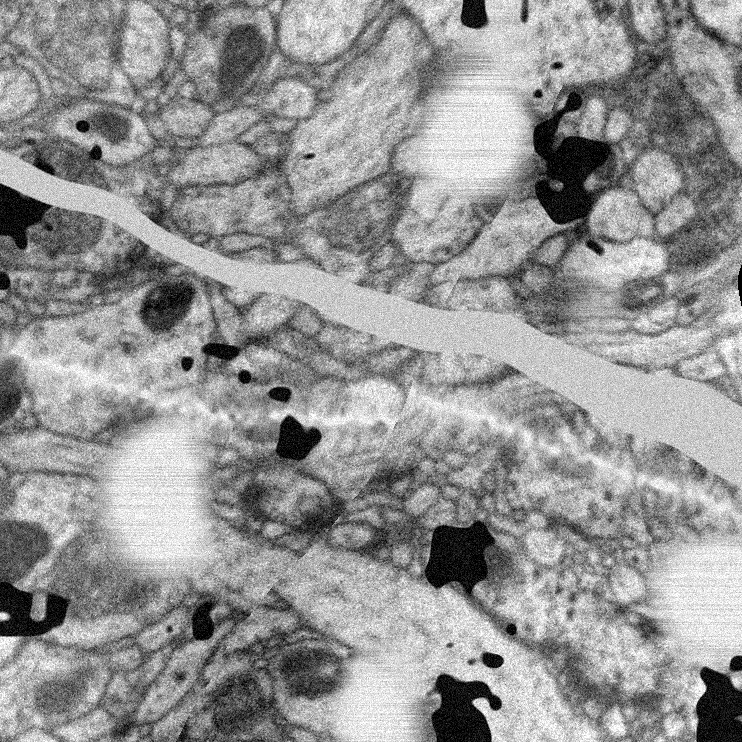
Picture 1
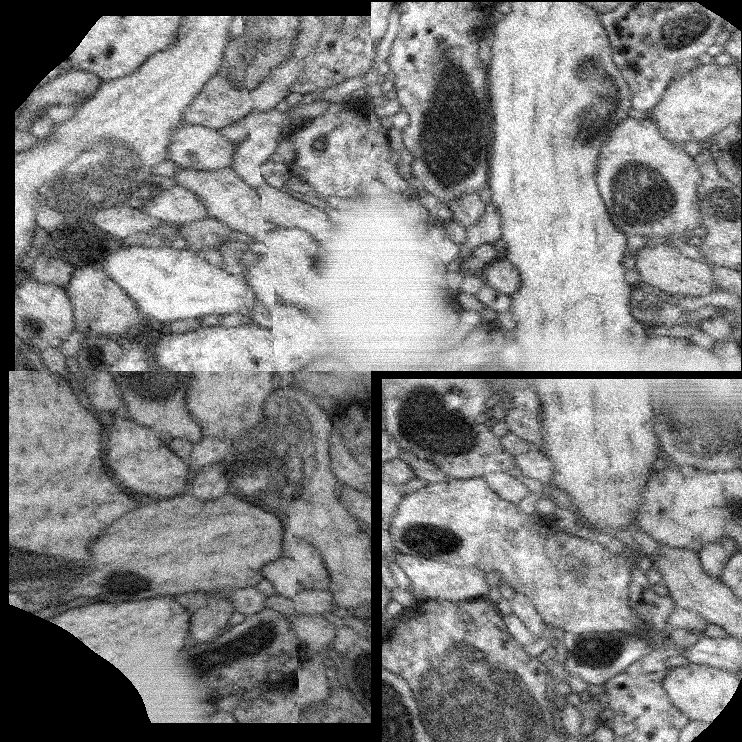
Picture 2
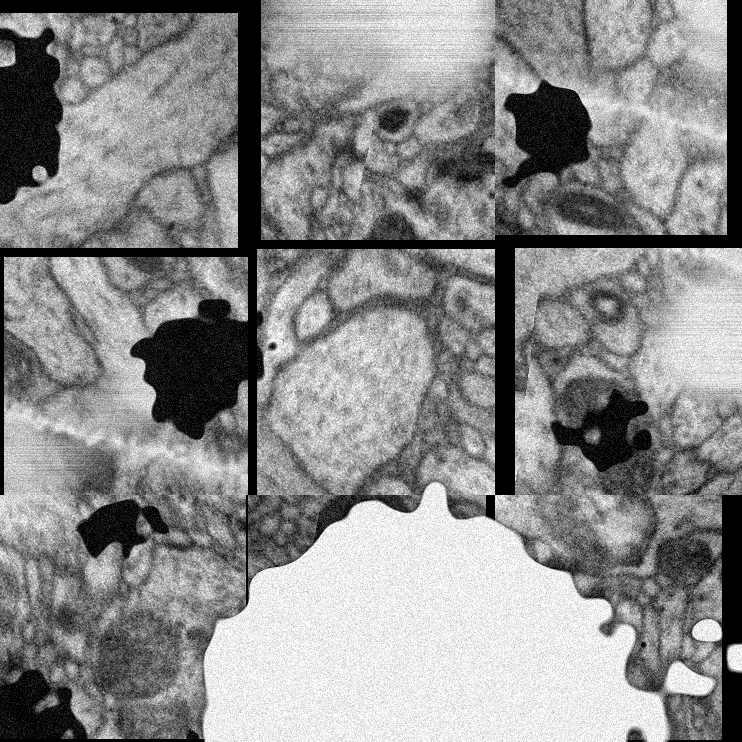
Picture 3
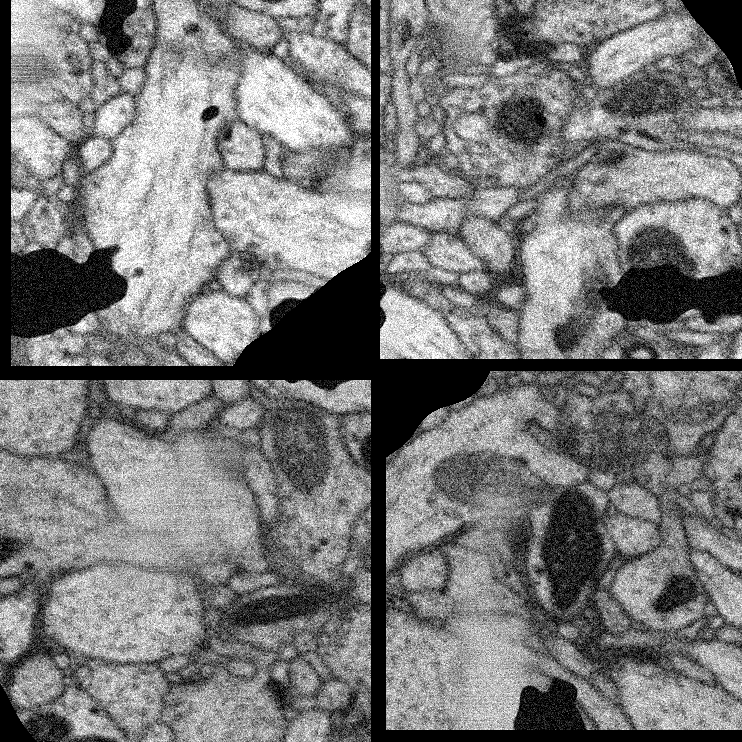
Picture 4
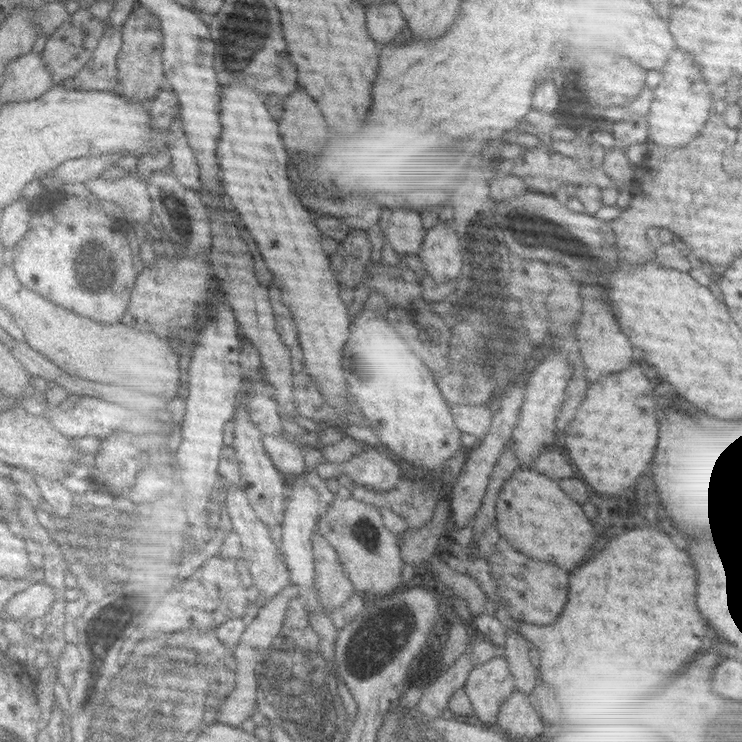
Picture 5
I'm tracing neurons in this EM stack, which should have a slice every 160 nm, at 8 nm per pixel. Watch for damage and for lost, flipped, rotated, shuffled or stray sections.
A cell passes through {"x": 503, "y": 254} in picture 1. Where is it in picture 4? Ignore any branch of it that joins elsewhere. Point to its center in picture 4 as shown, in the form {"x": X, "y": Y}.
{"x": 669, "y": 709}

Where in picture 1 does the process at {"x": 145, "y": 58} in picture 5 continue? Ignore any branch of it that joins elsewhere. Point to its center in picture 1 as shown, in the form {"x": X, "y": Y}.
{"x": 257, "y": 624}

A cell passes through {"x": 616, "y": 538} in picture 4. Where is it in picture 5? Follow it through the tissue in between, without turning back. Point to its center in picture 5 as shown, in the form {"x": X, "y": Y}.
{"x": 332, "y": 587}

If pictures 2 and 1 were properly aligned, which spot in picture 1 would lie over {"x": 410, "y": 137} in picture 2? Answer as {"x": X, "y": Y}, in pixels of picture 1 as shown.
{"x": 524, "y": 542}

